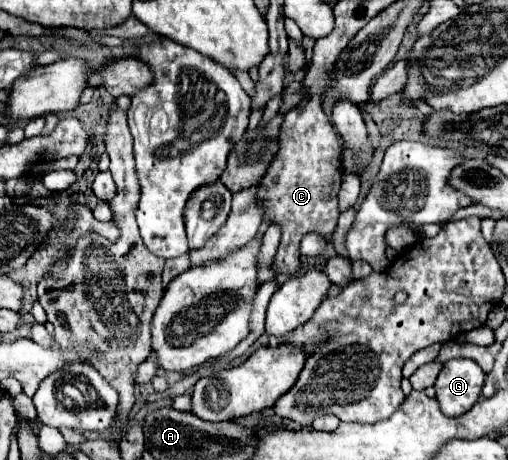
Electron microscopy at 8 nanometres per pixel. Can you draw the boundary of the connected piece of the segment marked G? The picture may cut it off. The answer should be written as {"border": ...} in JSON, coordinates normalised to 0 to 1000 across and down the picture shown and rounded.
{"border":[[[886,780],[858,824],[858,872],[878,907],[902,907],[945,867],[957,811],[929,780]]]}

